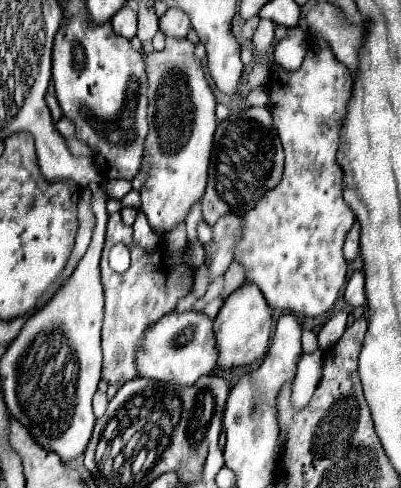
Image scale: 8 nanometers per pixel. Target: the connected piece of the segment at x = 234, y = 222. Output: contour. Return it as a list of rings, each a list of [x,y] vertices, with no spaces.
[[[227,214],[219,218],[219,222],[213,226],[213,240],[205,246],[209,274],[213,278],[219,278],[225,274],[229,264],[233,262],[235,252],[235,230],[241,226],[241,218],[237,214]]]

